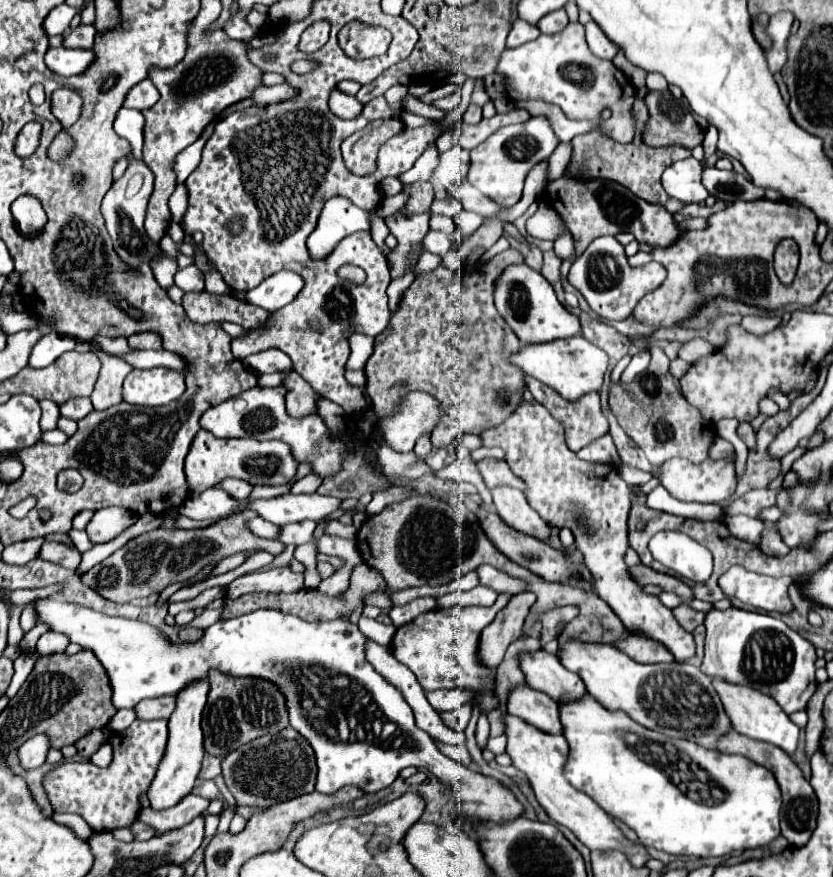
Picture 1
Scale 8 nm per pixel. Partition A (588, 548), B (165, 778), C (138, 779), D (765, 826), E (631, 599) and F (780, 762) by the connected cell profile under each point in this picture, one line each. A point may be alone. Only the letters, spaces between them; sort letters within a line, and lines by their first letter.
A E
B
C
D
F

